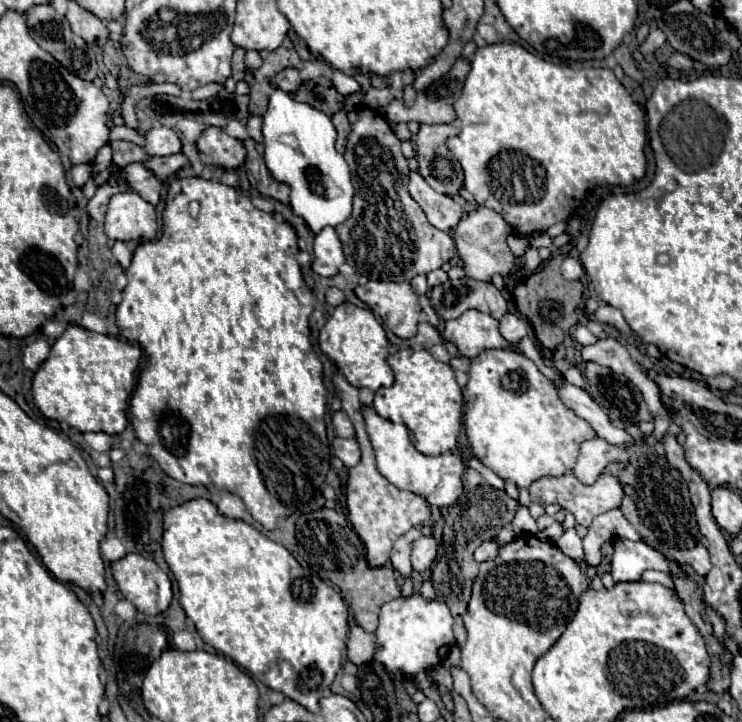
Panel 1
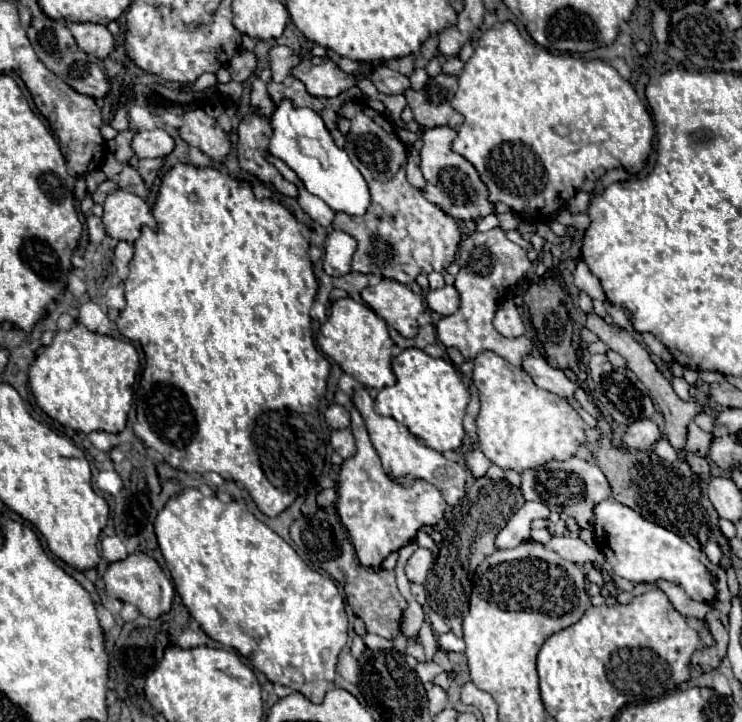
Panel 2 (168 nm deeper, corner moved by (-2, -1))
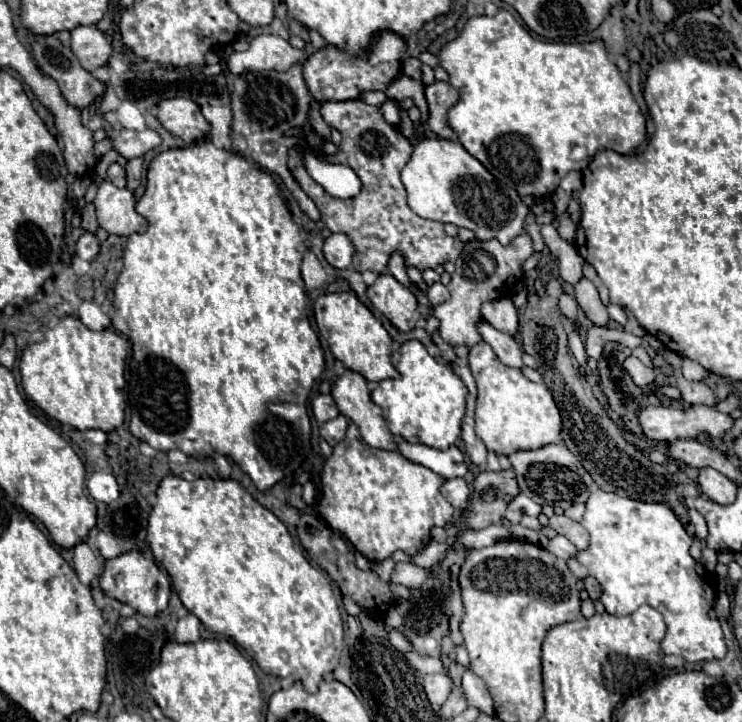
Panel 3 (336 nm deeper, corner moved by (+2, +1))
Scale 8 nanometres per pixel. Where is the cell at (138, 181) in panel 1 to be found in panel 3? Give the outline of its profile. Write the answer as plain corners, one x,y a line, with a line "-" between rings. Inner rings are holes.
116,162
110,164
108,170
106,170
106,176
114,186
118,186
118,188
126,186
126,174
124,174
124,168
120,164
116,164

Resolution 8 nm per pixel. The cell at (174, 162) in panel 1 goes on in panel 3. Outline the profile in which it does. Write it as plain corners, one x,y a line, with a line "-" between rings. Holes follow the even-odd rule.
134,158
126,164
126,188
128,190
136,190
140,184
140,176
142,176
142,158

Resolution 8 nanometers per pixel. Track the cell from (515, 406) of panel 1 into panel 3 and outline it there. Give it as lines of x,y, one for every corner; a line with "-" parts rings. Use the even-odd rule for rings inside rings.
478,342
470,348
470,370
478,388
474,430
488,450
508,456
514,450
534,450
538,446
562,442
562,418
544,384
536,384
524,378
518,368
502,364
486,342

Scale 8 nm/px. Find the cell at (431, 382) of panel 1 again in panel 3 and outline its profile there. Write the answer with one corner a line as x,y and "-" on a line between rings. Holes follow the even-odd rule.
408,340
392,354
392,364
400,372
400,378
394,380
382,380
378,388
372,392
372,400
382,408
384,418
388,422
388,428
394,436
400,436
414,444
426,444
438,450
446,450
460,438
460,422
464,416
464,404
466,404
466,386
464,382
452,372
450,366
434,360
426,348
418,340

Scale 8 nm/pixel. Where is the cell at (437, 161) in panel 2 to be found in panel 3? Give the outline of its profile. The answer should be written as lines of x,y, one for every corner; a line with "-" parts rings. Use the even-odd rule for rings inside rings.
426,138
420,142
412,152
410,162
402,168
402,184
408,194
408,206
418,216
468,228
482,242
498,238
502,246
508,246
516,236
526,232
524,220
530,214
530,208
522,202
520,194
510,186
502,188
460,142
444,138

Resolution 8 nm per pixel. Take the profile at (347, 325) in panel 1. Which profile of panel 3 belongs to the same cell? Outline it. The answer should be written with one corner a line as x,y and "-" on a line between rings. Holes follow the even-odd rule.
354,292
318,296
318,300
314,302
314,316
316,316
318,332
324,334
332,354
348,370
354,370
372,382
382,382
386,378
398,376
398,370
390,362
392,338
388,336
382,322
358,300

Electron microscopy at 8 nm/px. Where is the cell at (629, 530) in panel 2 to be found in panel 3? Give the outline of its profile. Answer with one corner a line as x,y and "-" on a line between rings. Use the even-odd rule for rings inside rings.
594,490
588,496
586,512
580,520
580,524
590,534
590,544
586,550
576,552
576,560
588,568
590,576
594,576
600,582
602,594
600,602
604,604
608,614
614,616
628,616
638,606
650,604
658,612
664,614
666,620
666,636
662,640
662,652
664,654
676,654
686,658
688,662
702,662
702,660
714,660
726,656
726,642
722,634
722,626
718,620
710,620
708,610
714,604
716,596
716,584
714,576
706,572
688,552
692,538
686,534
680,518
674,514
674,510
664,502
640,502
622,498
618,494
610,494
604,490

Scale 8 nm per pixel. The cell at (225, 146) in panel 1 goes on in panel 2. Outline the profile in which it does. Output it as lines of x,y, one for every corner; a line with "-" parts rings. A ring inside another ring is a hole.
192,110
184,114
184,126
180,128
180,136
190,146
200,148
214,162
226,162
232,150
232,142
228,134
218,126
216,120
206,116
202,110

